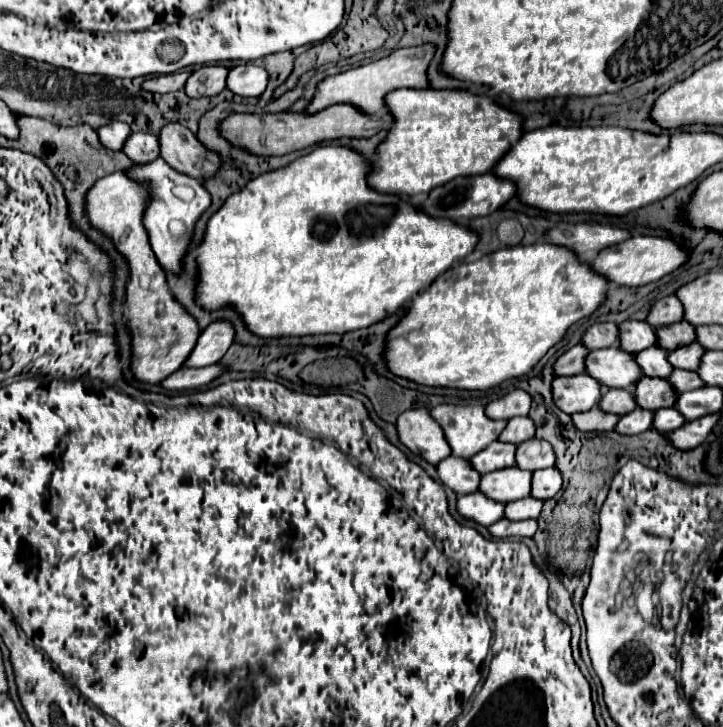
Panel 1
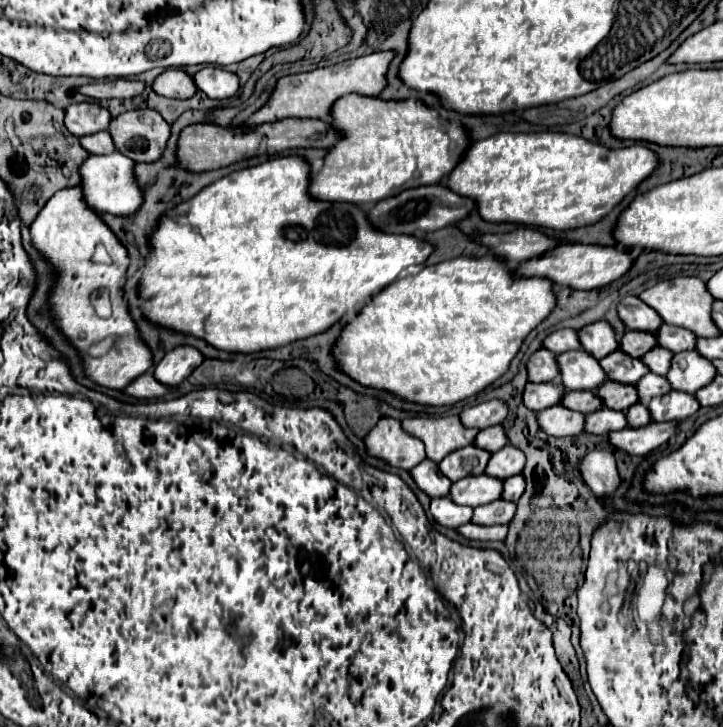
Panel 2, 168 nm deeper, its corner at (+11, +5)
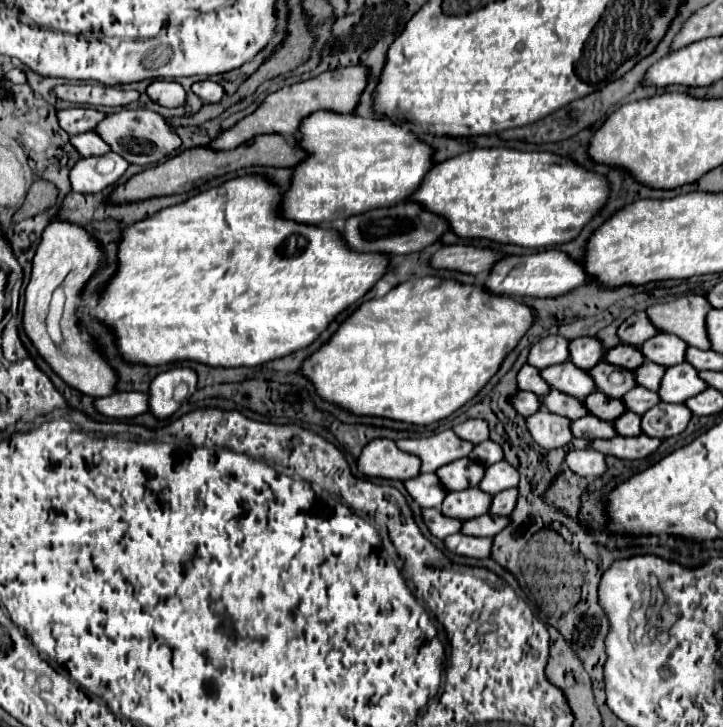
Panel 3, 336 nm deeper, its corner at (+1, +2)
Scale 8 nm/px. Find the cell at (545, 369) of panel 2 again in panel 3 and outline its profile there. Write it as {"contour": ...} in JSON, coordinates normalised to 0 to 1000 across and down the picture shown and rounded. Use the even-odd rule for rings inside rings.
{"contour":[[[725,501],[722,509],[716,512],[716,531],[719,531],[719,536],[733,536],[744,545],[758,542],[763,536],[763,531],[758,531],[758,525],[750,525],[747,509],[733,501]]]}

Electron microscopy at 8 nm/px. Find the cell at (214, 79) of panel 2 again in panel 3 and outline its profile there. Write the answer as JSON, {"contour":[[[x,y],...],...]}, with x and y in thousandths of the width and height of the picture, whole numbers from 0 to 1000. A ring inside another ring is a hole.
{"contour":[[[296,110],[271,113],[271,116],[266,116],[266,124],[268,124],[268,129],[274,129],[282,140],[304,140],[304,138],[313,132],[310,121],[307,121],[302,113],[296,113]]]}

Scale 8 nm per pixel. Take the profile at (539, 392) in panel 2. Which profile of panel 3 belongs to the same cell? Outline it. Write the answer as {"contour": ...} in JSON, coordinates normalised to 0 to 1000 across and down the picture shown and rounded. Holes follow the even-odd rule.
{"contour":[[[719,536],[705,553],[711,556],[711,561],[714,561],[722,572],[741,569],[741,567],[750,561],[750,550],[747,550],[747,545],[733,542],[733,539],[725,539],[725,536]]]}

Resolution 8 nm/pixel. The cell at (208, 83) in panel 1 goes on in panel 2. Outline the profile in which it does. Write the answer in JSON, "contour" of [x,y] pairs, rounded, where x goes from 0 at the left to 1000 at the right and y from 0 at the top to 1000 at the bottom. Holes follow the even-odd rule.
{"contour":[[[230,95],[221,100],[213,114],[210,125],[224,131],[224,133],[238,133],[238,136],[263,136],[271,128],[271,117],[266,117],[266,106],[260,106],[249,95]]]}

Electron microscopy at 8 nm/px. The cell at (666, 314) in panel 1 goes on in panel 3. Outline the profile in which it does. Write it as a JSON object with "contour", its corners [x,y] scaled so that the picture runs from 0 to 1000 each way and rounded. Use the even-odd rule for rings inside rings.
{"contour":[[[877,429],[855,451],[860,470],[874,476],[888,476],[888,470],[893,470],[893,465],[902,465],[905,459],[913,459],[913,454],[905,454],[905,446],[899,443],[893,429]]]}

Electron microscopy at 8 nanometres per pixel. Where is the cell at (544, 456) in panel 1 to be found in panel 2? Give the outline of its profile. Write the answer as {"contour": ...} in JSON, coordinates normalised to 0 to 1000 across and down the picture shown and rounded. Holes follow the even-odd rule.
{"contour":[[[694,615],[692,620],[680,623],[680,631],[675,634],[669,653],[678,653],[683,659],[703,659],[708,653],[719,653],[725,642],[725,623],[714,615]]]}

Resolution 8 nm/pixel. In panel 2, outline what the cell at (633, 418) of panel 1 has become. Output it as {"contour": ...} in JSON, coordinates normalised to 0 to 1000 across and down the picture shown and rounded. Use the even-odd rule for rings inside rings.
{"contour":[[[833,560],[830,565],[813,568],[808,579],[808,593],[819,598],[841,598],[846,593],[858,593],[866,587],[863,568],[860,565],[846,565]]]}

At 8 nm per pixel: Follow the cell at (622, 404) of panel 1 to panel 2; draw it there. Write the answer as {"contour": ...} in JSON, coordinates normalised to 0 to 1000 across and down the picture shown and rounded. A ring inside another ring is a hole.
{"contour":[[[783,538],[775,557],[791,563],[791,565],[802,565],[808,571],[833,563],[835,557],[830,554],[830,549],[824,549],[822,538]]]}

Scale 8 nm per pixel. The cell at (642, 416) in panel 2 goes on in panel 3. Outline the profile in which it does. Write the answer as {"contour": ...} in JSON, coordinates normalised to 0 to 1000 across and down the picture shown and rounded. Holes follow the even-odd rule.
{"contour":[[[863,567],[855,578],[849,578],[852,594],[855,594],[858,600],[882,600],[882,597],[888,597],[888,591],[885,591],[885,578],[888,578],[885,569]]]}

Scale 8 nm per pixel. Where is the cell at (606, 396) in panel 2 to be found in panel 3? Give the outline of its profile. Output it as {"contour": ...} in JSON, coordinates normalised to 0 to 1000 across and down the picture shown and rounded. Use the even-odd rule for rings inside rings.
{"contour":[[[833,539],[816,542],[808,550],[808,556],[811,556],[816,569],[822,569],[822,572],[827,572],[833,578],[844,578],[844,580],[849,580],[852,575],[858,575],[866,567],[866,561],[860,558],[860,547],[844,547],[844,545],[833,542]]]}

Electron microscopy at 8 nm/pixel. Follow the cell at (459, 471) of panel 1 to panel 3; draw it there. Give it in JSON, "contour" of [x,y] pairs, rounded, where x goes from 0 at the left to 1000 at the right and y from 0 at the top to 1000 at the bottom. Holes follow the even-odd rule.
{"contour":[[[578,652],[575,657],[567,657],[559,666],[562,666],[562,674],[567,677],[567,682],[584,699],[606,699],[617,680],[617,674],[606,663],[603,652]]]}

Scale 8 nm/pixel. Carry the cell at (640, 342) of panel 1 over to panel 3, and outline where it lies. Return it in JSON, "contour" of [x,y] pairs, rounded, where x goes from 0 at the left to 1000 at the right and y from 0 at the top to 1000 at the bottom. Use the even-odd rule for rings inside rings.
{"contour":[[[808,462],[808,465],[797,465],[788,470],[788,495],[808,509],[822,506],[827,498],[835,495],[838,479],[835,470],[824,462]]]}

